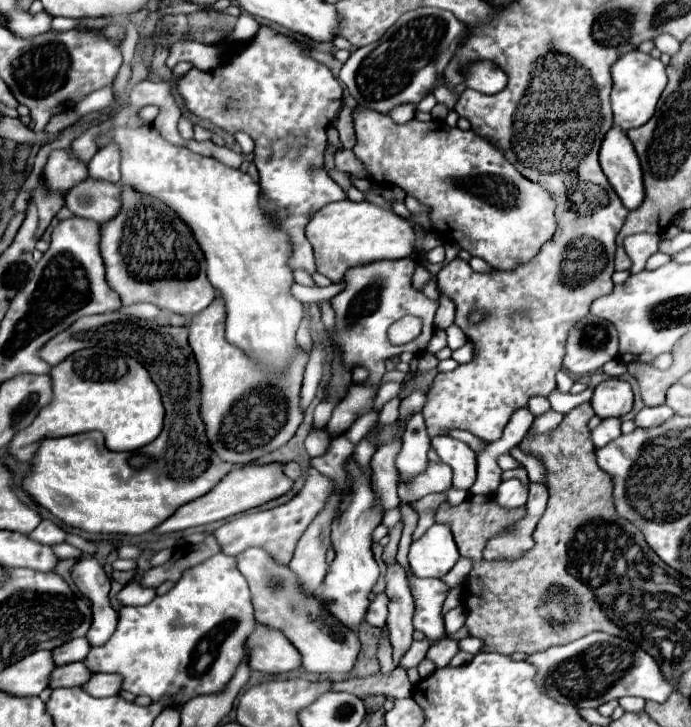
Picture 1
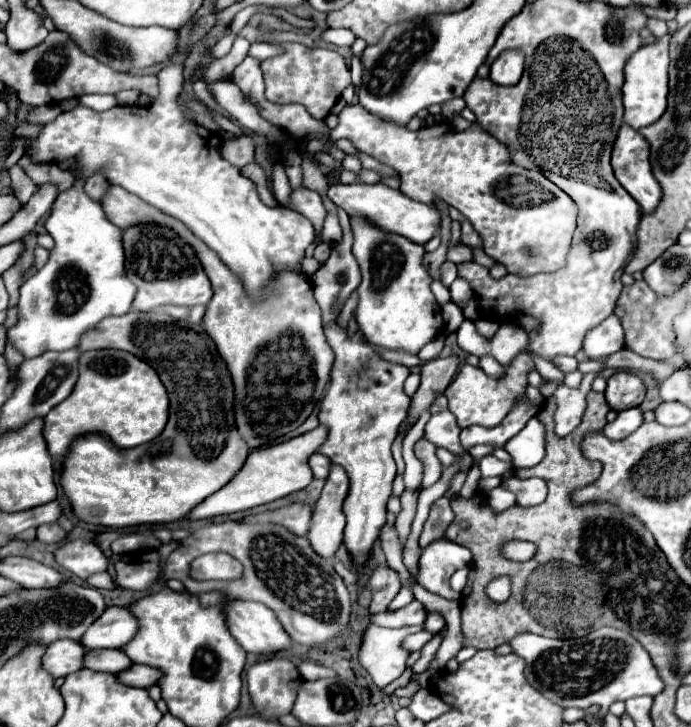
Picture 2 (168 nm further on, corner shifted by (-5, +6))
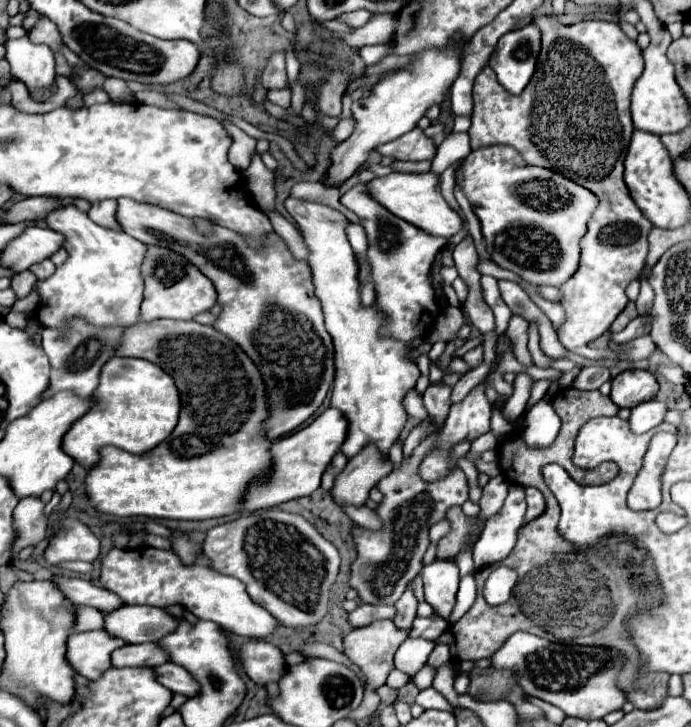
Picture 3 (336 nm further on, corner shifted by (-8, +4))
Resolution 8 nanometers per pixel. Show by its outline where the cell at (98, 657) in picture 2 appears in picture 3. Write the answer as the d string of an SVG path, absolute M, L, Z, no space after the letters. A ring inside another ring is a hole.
M156 643L124 645L110 655L112 667L156 667L166 663L166 653Z

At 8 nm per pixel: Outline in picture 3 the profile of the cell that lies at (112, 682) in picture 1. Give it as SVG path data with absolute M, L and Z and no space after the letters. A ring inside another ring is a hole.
M164 663L164 665L154 667L154 675L156 675L156 681L162 683L172 693L182 693L186 697L194 697L196 689L198 689L198 685L190 677L190 673L174 663Z

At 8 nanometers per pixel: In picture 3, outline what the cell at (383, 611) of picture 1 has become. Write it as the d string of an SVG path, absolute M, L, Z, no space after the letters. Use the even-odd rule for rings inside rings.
M438 433L428 435L414 451L410 459L402 461L402 467L398 471L392 471L390 475L382 477L378 481L378 489L384 493L384 501L378 505L378 515L384 521L382 531L374 533L368 529L356 527L354 541L358 547L358 557L352 563L352 575L350 575L350 587L358 589L358 597L362 603L370 605L394 605L410 579L414 579L422 569L422 555L428 547L428 527L434 521L440 521L446 511L452 505L462 505L468 499L468 483L464 471L456 465L464 453L470 449L470 441L460 441L450 447L450 473L446 477L440 477L436 481L424 481L420 477L420 463L424 457L436 447Z

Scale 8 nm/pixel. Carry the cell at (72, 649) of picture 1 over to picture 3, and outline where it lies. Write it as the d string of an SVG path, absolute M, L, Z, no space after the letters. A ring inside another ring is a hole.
M120 605L104 615L104 631L126 643L158 641L176 627L176 617L160 607Z

